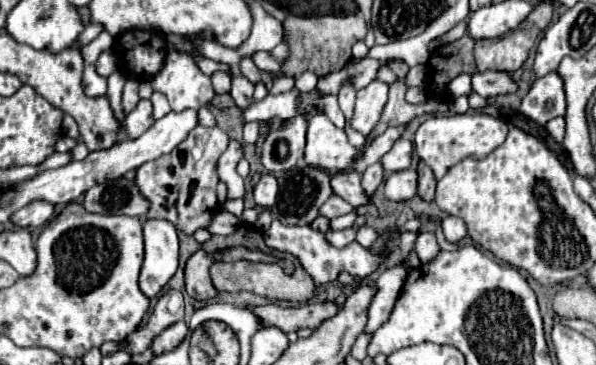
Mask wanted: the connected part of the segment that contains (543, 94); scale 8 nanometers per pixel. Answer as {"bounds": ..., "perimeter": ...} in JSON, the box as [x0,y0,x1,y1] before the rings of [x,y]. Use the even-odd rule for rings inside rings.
{"bounds":[521,71,565,125],"perimeter":[[[557,71],[533,81],[521,101],[521,113],[539,125],[565,115],[565,85]]]}

